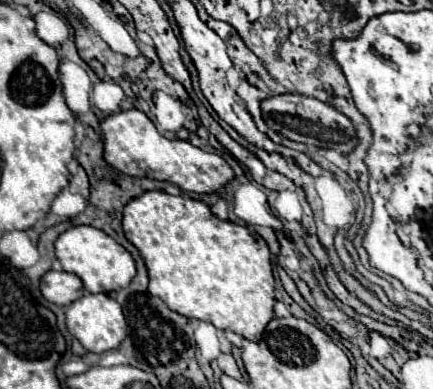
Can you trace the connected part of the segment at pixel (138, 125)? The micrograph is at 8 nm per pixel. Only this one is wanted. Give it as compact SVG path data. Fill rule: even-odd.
M130 108L106 116L100 122L100 132L104 142L104 160L120 174L166 180L176 184L184 192L196 192L196 194L216 192L234 178L234 172L224 158L204 152L186 140L164 138L142 110Z

